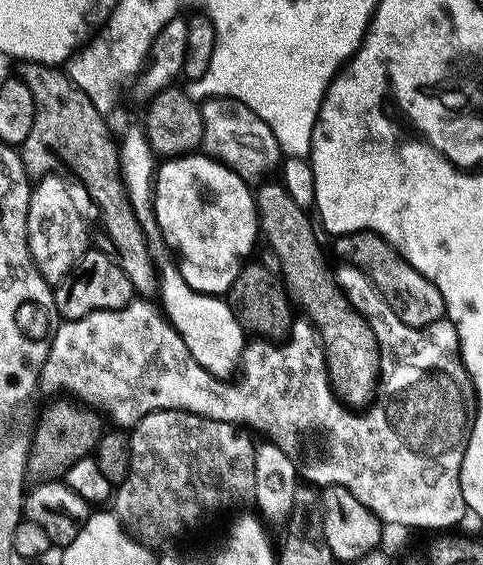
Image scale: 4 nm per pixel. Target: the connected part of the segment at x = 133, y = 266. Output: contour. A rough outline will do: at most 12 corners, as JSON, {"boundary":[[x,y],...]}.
{"boundary":[[31,60],[30,140],[86,187],[122,269],[156,269],[126,196],[107,117],[61,67]]}

